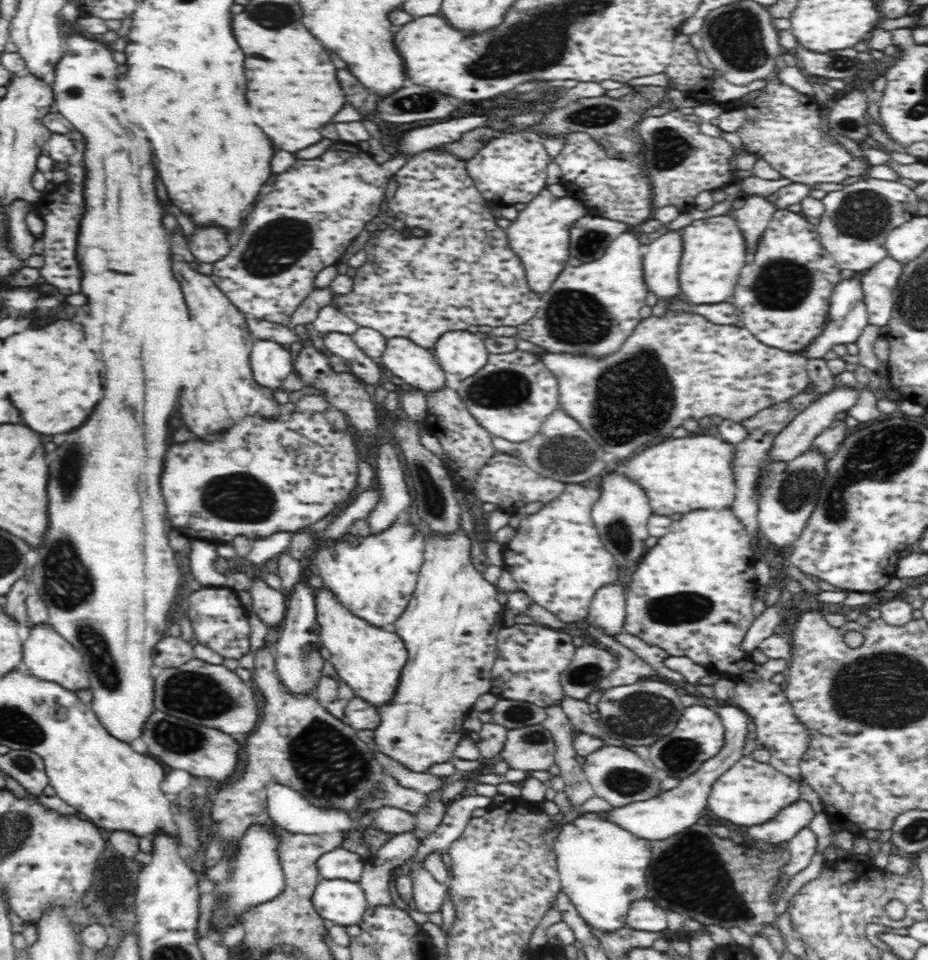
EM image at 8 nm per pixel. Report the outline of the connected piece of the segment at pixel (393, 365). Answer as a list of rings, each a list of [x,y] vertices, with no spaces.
[[[405,337],[388,339],[378,363],[426,397],[449,388],[447,372],[439,367],[432,350],[417,346]]]

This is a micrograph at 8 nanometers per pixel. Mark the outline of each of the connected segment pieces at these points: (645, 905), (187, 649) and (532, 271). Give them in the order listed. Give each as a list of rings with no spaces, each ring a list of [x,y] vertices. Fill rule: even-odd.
[[[646,897],[632,903],[627,914],[627,925],[638,930],[659,931],[667,928],[667,910],[658,901]]]
[[[168,635],[154,648],[154,664],[164,668],[176,668],[194,658],[194,646],[181,636]]]
[[[550,162],[543,189],[530,202],[520,206],[518,218],[513,220],[511,226],[506,230],[510,247],[514,250],[514,254],[522,259],[527,286],[530,287],[530,290],[541,294],[552,288],[557,276],[560,276],[562,270],[569,265],[568,260],[572,257],[570,254],[570,228],[574,222],[589,215],[584,201],[573,193],[562,198],[552,194],[549,187],[559,183],[561,177],[562,168],[556,162]]]

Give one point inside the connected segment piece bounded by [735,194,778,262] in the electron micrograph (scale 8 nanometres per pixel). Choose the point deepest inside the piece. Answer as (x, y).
(753, 217)

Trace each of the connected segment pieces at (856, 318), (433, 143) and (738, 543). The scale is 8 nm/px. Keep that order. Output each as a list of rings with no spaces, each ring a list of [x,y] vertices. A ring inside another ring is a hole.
[[[856,272],[855,279],[844,279],[834,288],[834,292],[830,296],[830,312],[828,314],[830,321],[827,323],[825,334],[802,352],[802,355],[809,360],[823,358],[828,351],[832,350],[834,345],[858,343],[859,338],[863,336],[869,322],[868,311],[863,299],[863,290],[859,283],[859,276],[862,273]]]
[[[469,115],[450,118],[428,126],[409,129],[404,132],[396,144],[395,153],[384,162],[378,162],[366,148],[362,152],[346,152],[346,150],[326,150],[322,156],[314,160],[298,160],[294,168],[278,176],[274,190],[258,202],[258,206],[250,212],[250,220],[246,228],[240,232],[238,244],[222,260],[213,263],[211,279],[222,292],[226,293],[230,302],[246,314],[252,314],[260,320],[268,320],[287,326],[292,323],[292,314],[310,296],[316,288],[316,276],[326,266],[335,266],[352,241],[368,226],[368,222],[379,216],[385,209],[384,192],[395,178],[396,172],[419,152],[434,147],[447,146],[460,140],[463,132],[486,127],[486,115]]]
[[[722,509],[692,511],[674,520],[674,532],[667,532],[658,539],[656,545],[648,548],[646,556],[642,557],[642,562],[631,574],[622,631],[640,638],[650,646],[662,648],[670,656],[686,656],[704,666],[709,674],[732,680],[736,684],[733,696],[736,702],[732,703],[742,709],[756,725],[759,744],[770,752],[770,765],[799,781],[799,764],[803,752],[806,752],[807,745],[810,744],[810,729],[806,727],[806,723],[799,722],[782,685],[772,681],[772,676],[788,669],[788,662],[784,659],[768,659],[764,663],[758,663],[742,647],[750,624],[756,620],[752,606],[759,590],[758,584],[750,575],[755,564],[746,527],[728,510]]]

